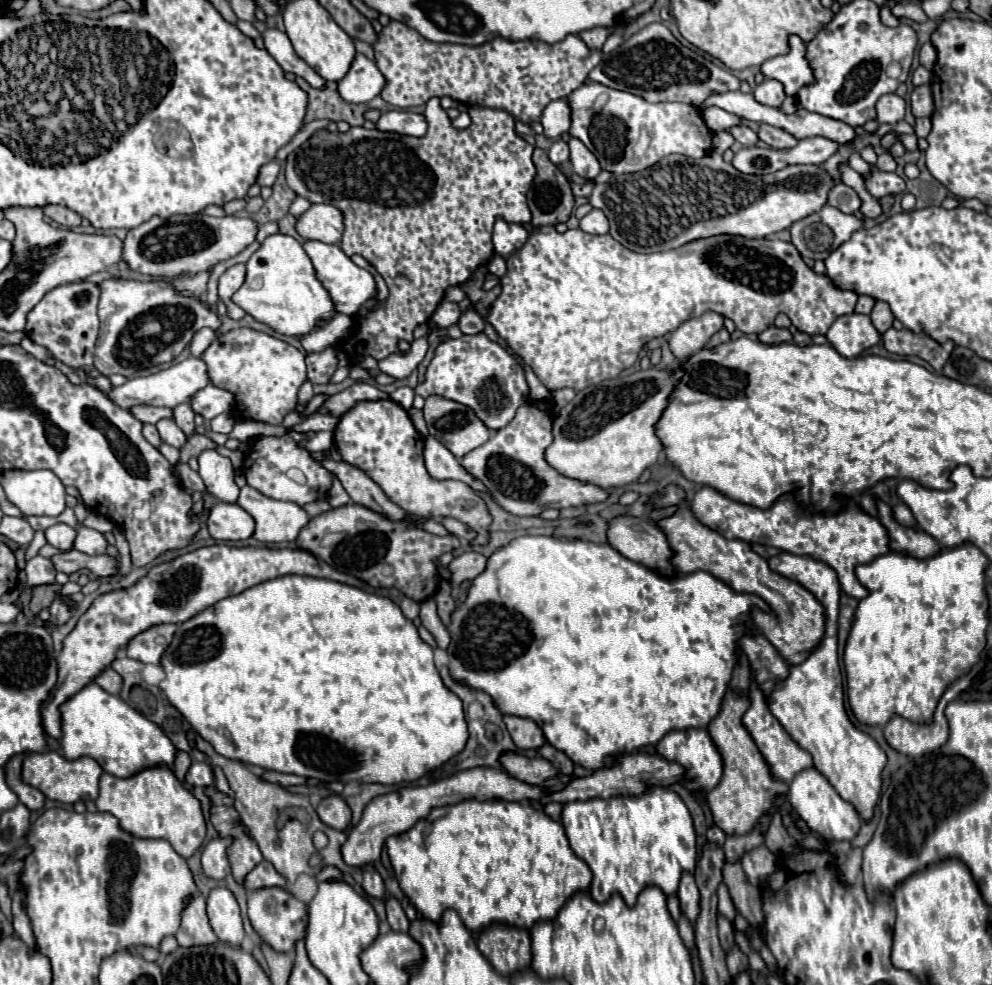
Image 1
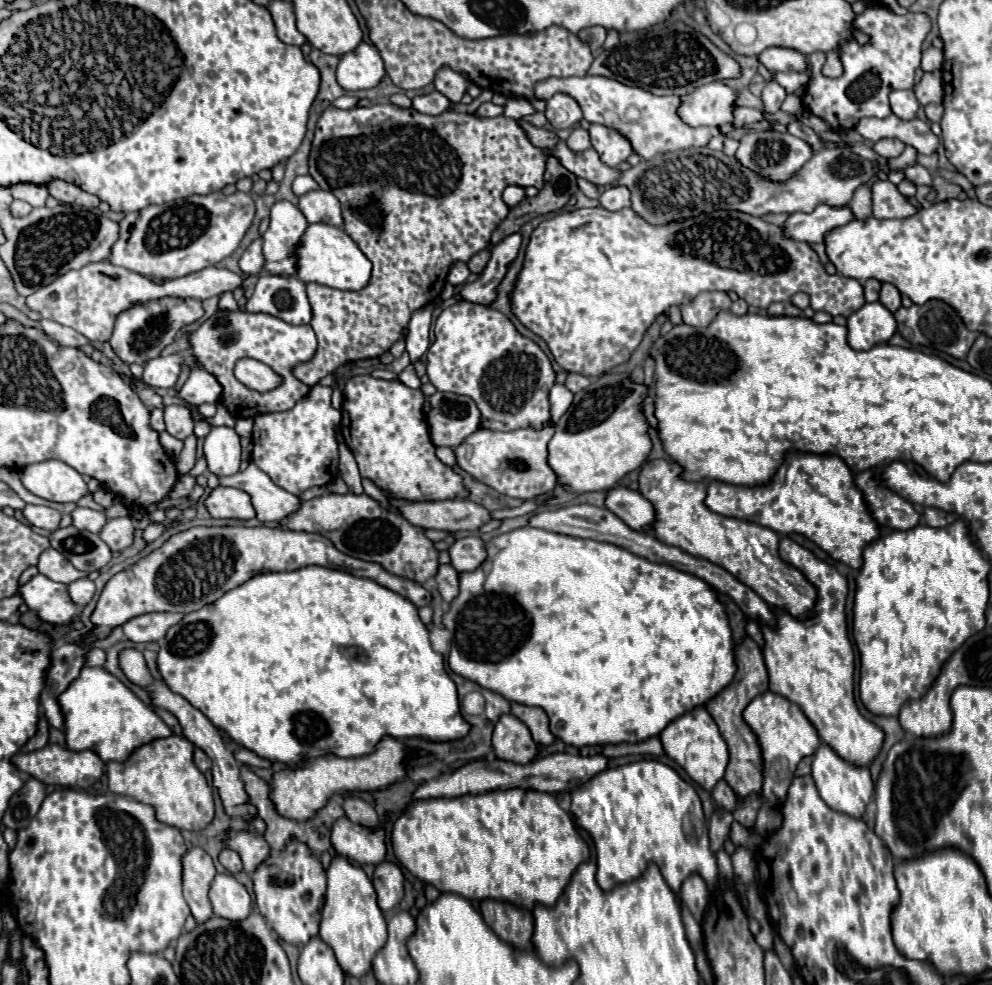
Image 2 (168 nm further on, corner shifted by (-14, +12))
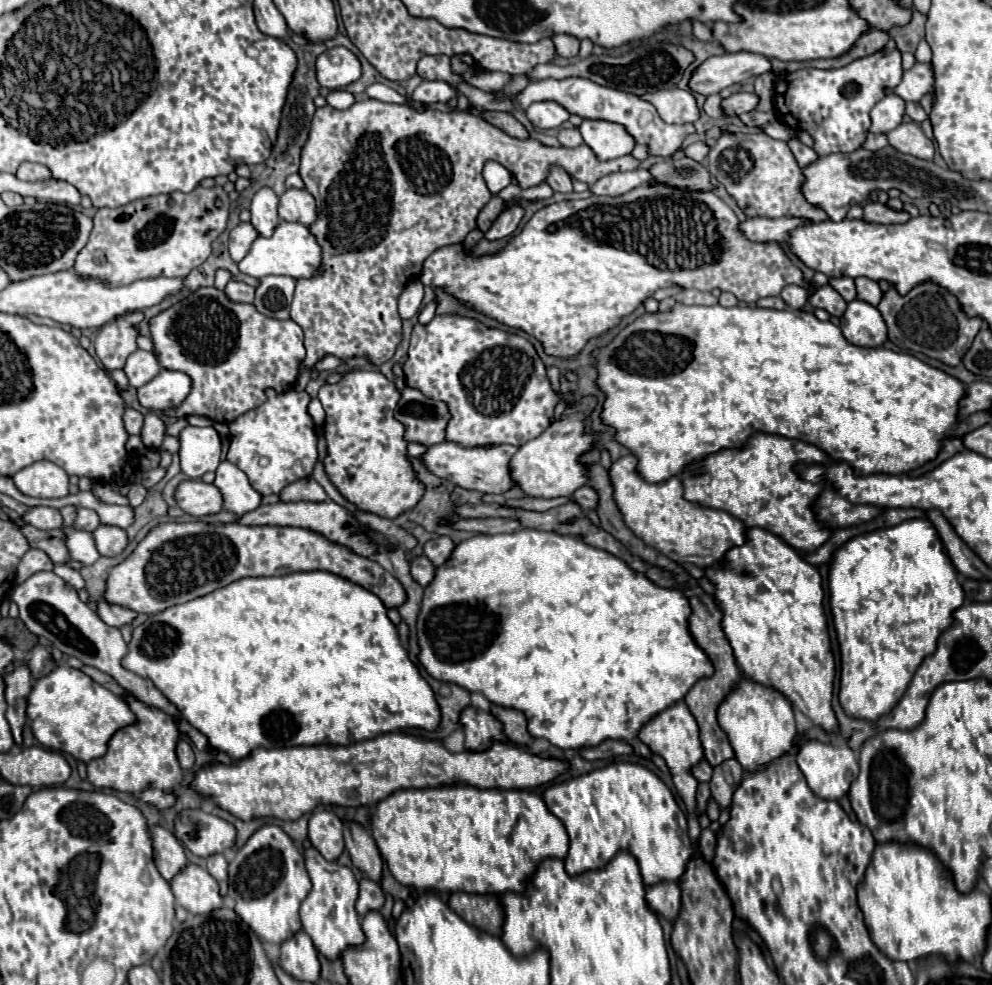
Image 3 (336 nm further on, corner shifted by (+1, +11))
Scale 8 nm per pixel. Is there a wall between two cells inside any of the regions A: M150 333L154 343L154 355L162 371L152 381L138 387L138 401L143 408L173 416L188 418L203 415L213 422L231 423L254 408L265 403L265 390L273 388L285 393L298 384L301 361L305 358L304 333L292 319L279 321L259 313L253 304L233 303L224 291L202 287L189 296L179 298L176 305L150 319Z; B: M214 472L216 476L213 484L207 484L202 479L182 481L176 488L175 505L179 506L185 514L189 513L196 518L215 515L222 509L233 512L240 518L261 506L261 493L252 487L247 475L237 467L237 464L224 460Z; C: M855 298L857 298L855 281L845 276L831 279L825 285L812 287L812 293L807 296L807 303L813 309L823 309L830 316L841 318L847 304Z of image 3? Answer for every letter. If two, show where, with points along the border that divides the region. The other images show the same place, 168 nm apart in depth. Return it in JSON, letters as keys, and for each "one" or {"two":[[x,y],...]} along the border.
{"A":{"two":[[162,368],[182,370],[191,380],[192,387],[178,406],[160,412]]},"B":{"two":[[213,484],[221,493],[221,505],[224,508]]},"C":{"two":[[827,284],[830,284],[847,303]]}}

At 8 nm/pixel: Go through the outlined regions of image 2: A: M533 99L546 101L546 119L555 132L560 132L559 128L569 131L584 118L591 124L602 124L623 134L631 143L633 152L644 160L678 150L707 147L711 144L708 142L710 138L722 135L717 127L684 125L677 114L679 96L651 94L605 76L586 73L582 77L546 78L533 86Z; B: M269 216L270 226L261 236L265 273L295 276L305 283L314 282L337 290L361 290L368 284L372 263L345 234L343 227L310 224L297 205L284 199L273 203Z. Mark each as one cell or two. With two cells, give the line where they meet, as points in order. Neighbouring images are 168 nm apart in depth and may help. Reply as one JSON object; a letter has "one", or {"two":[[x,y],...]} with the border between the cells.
{"A":{"two":[[546,101],[554,93],[567,93],[577,103],[583,117]]},"B":{"two":[[309,223],[300,235],[299,241],[293,250],[295,256],[295,275]]}}

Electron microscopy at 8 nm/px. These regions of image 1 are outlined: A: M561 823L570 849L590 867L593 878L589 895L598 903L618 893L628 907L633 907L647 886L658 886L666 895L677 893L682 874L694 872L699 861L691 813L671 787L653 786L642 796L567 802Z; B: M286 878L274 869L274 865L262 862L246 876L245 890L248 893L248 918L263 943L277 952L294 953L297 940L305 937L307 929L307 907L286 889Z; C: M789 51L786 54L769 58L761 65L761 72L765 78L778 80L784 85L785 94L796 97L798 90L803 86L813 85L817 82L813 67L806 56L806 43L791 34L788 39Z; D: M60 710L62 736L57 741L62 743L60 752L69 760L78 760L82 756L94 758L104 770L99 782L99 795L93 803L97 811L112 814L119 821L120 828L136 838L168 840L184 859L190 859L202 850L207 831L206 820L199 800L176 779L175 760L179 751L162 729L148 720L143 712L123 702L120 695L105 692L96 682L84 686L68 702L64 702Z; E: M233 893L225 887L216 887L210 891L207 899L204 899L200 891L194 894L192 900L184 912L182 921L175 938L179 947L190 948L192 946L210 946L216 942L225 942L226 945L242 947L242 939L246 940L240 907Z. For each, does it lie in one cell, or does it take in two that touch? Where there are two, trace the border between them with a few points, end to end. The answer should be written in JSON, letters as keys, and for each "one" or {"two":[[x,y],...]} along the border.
{"A":"one","B":{"two":[[285,889],[272,886],[255,889],[248,894]]},"C":"one","D":{"two":[[173,772],[164,765],[159,765],[143,769],[128,777],[104,773]]},"E":{"two":[[207,899],[207,918],[219,941]]}}

